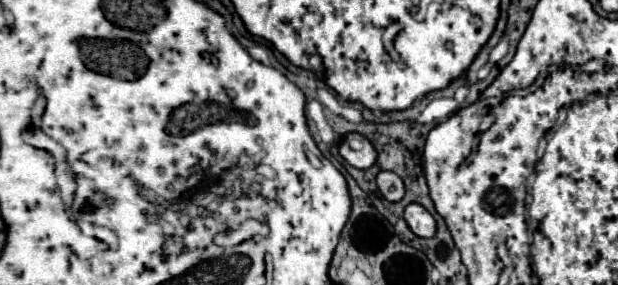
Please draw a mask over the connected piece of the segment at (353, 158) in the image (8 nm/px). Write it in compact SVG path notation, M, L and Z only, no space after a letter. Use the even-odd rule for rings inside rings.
M364 139L360 151L354 151L346 141L342 141L342 145L340 145L340 155L342 155L350 165L354 165L354 167L358 167L358 169L368 169L368 167L372 167L372 165L376 163L376 157L378 157L374 145L372 145L368 139Z

